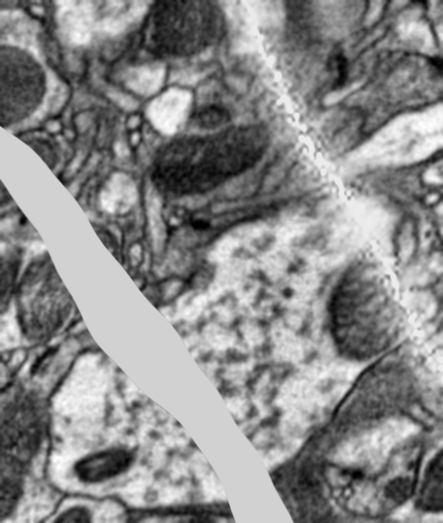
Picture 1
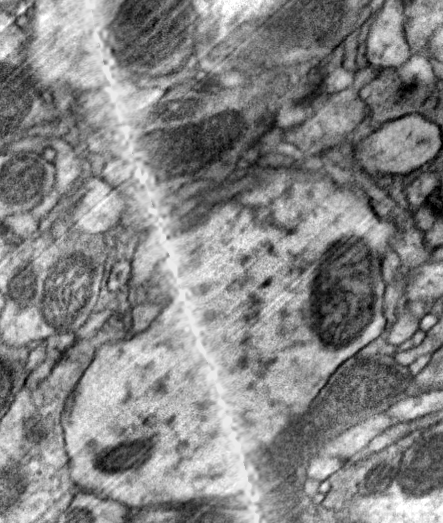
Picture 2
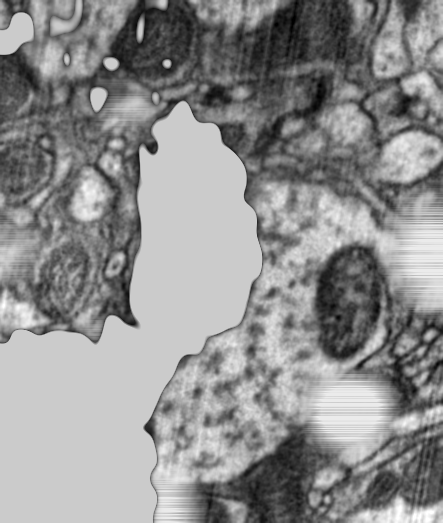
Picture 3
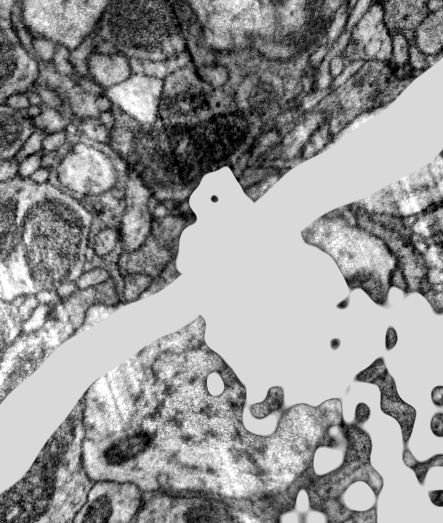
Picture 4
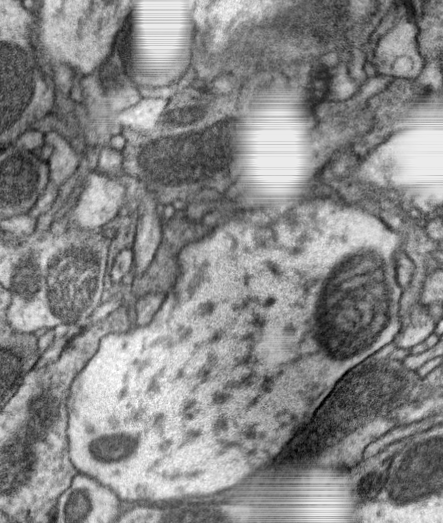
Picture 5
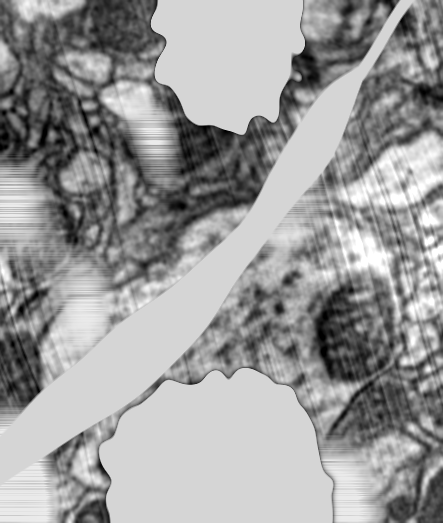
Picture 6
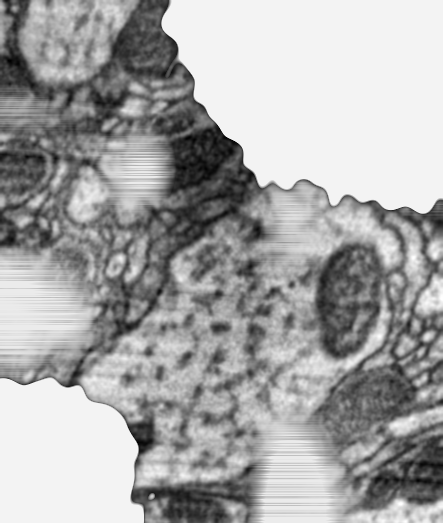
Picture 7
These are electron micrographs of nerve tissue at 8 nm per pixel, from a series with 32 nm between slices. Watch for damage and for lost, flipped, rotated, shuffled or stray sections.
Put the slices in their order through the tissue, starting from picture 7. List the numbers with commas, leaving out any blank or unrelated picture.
7, 3, 2, 5, 4, 1, 6

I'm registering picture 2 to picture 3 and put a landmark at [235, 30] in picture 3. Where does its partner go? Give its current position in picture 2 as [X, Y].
[232, 18]

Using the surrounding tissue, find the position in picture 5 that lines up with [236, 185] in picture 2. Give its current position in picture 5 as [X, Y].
[238, 200]

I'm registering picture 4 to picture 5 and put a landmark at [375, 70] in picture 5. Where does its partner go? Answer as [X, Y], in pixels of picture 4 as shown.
[349, 57]

